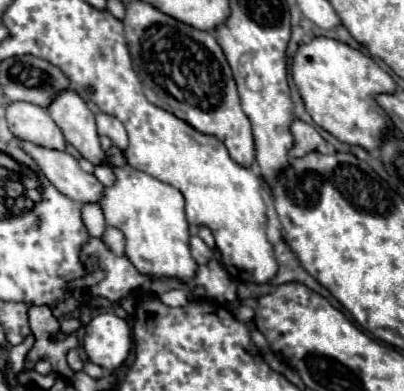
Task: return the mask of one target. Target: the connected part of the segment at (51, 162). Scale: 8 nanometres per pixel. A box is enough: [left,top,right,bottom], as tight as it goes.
[19,142,105,204]

